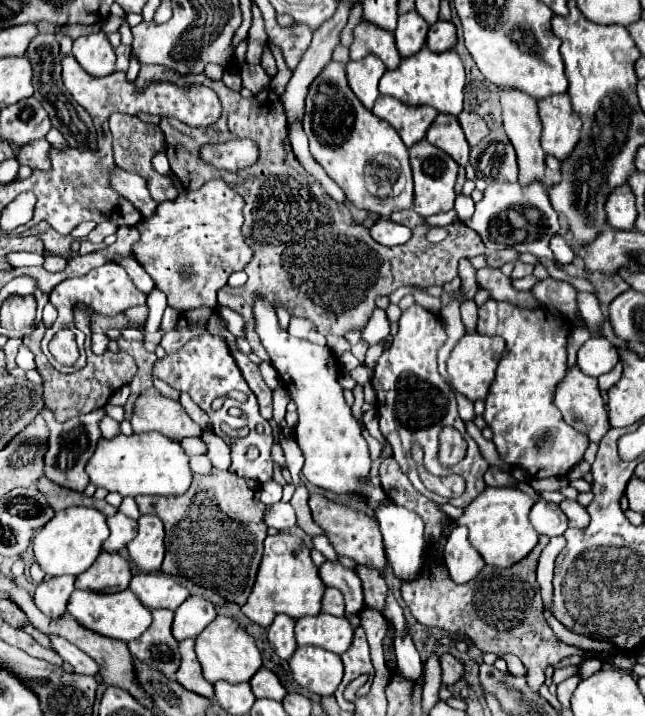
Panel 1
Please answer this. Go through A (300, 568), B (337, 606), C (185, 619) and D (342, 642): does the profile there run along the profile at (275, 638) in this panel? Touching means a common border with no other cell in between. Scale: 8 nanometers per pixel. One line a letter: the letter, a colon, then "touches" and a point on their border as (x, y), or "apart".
A: touches (282, 613)
B: apart
C: apart
D: touches (294, 634)

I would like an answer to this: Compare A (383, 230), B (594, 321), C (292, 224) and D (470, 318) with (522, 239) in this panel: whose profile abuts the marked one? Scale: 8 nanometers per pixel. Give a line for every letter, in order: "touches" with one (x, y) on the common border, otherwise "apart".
A: apart
B: touches (586, 291)
C: touches (476, 233)
D: apart

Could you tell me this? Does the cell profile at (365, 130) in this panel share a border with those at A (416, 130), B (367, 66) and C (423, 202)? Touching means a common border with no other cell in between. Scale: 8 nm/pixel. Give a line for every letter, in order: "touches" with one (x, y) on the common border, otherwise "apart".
A: touches (391, 126)
B: touches (353, 91)
C: touches (412, 178)

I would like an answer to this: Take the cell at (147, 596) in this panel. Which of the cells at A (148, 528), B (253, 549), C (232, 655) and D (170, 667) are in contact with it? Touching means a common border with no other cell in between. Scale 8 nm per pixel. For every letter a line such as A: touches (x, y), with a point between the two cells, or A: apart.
A: touches (148, 572)
B: touches (168, 573)
C: apart
D: touches (163, 608)

